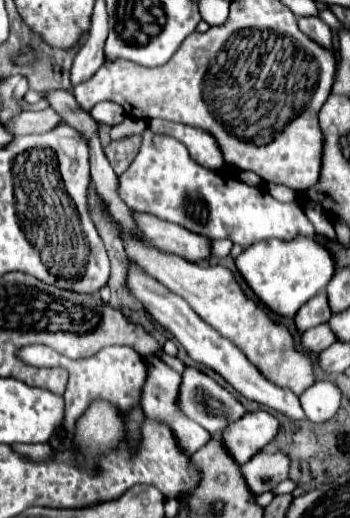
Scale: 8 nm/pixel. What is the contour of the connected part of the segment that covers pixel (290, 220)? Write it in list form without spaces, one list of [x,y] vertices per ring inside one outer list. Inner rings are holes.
[[[146,128],[142,132],[142,146],[138,156],[134,158],[132,166],[120,176],[120,190],[122,200],[134,210],[134,212],[144,212],[144,214],[152,214],[158,216],[166,222],[174,222],[180,224],[184,228],[188,228],[190,232],[208,236],[212,240],[220,240],[220,238],[228,238],[234,244],[240,246],[252,246],[254,242],[266,240],[266,238],[282,238],[282,240],[290,240],[296,236],[314,236],[314,226],[312,222],[306,218],[306,214],[302,212],[302,208],[296,202],[278,202],[276,198],[272,198],[268,194],[268,190],[264,186],[248,186],[240,180],[236,180],[236,176],[224,176],[216,170],[208,170],[204,166],[200,166],[198,162],[194,162],[186,150],[186,146],[166,134],[154,134],[150,128]]]

